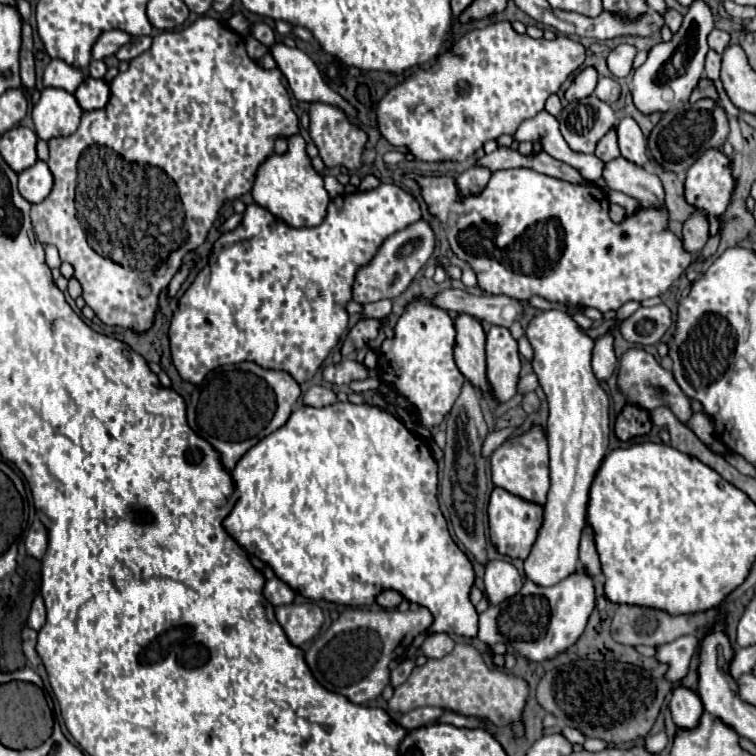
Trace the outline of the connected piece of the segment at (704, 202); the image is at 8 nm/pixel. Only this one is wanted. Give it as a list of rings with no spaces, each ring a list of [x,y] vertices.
[[[707,149],[687,171],[685,179],[685,199],[697,207],[707,211],[709,215],[709,234],[714,236],[719,231],[717,217],[727,209],[731,193],[735,187],[735,177],[733,177],[733,161],[719,149]]]

